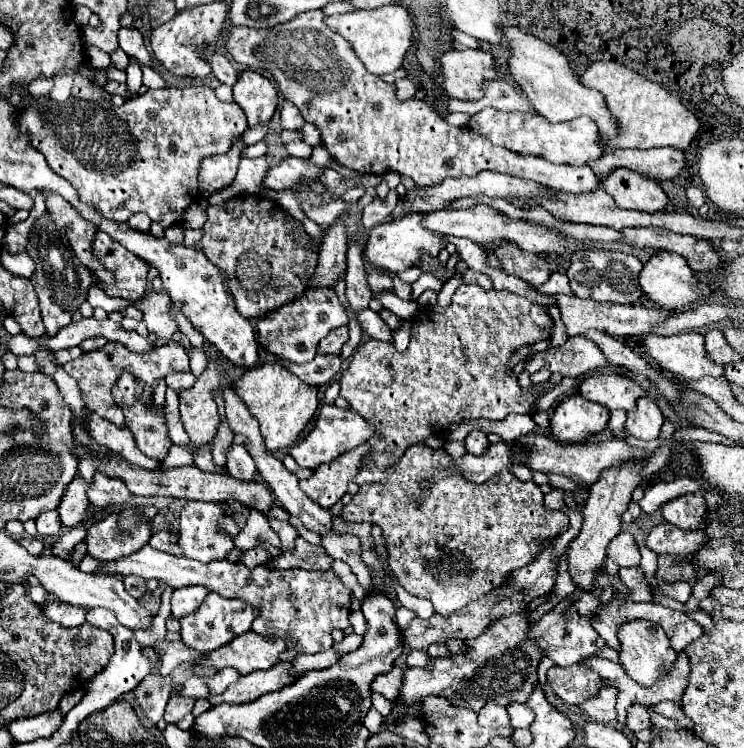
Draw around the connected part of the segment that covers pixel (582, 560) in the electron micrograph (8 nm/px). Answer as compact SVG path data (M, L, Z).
M646 462L624 464L608 468L596 484L590 488L590 498L584 506L584 526L580 534L568 544L568 574L578 590L592 592L594 590L594 576L604 568L606 560L606 546L612 542L614 536L620 534L620 514L628 508L632 500L632 490L644 484L644 478L638 474Z

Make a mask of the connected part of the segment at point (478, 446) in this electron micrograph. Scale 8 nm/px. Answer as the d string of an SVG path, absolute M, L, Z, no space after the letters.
M470 432L468 436L466 436L466 440L464 440L464 444L466 444L466 450L470 452L470 454L476 454L476 456L480 456L486 448L488 448L488 438L486 438L486 434L484 432Z

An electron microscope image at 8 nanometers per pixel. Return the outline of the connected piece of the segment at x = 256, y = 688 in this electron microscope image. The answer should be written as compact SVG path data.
M290 662L286 664L276 664L268 670L256 670L248 676L240 676L236 684L230 684L228 690L220 696L210 694L208 702L212 706L222 704L222 702L232 702L232 704L244 704L258 700L262 694L276 692L282 684L292 684L294 678L290 676Z

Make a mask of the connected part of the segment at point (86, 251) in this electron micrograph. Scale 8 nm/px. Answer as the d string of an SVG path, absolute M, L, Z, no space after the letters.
M43 190L43 194L46 196L46 209L48 214L52 216L52 220L64 230L64 234L68 236L76 256L80 258L80 262L90 268L102 282L106 284L112 284L114 278L112 278L112 272L106 272L104 266L94 258L92 254L92 242L94 242L94 236L96 236L96 226L88 220L84 220L70 204L66 204L66 201L56 193L46 192Z

